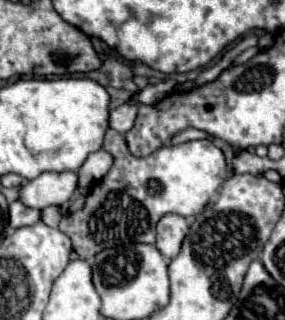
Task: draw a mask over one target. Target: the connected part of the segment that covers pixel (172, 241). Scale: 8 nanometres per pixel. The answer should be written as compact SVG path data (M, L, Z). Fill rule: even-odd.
M166 215L160 219L156 231L158 231L156 247L164 257L174 259L180 253L182 241L188 233L188 221L180 215Z

